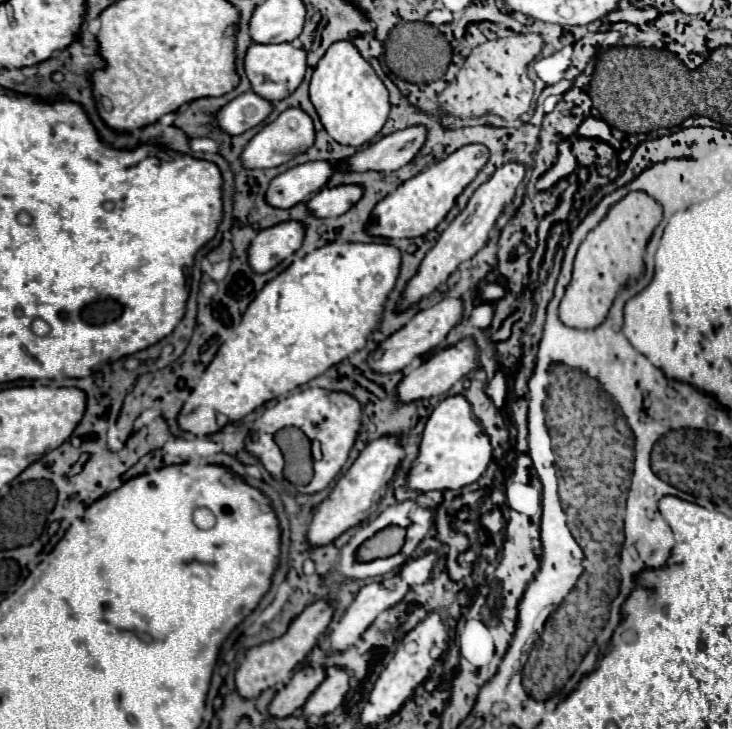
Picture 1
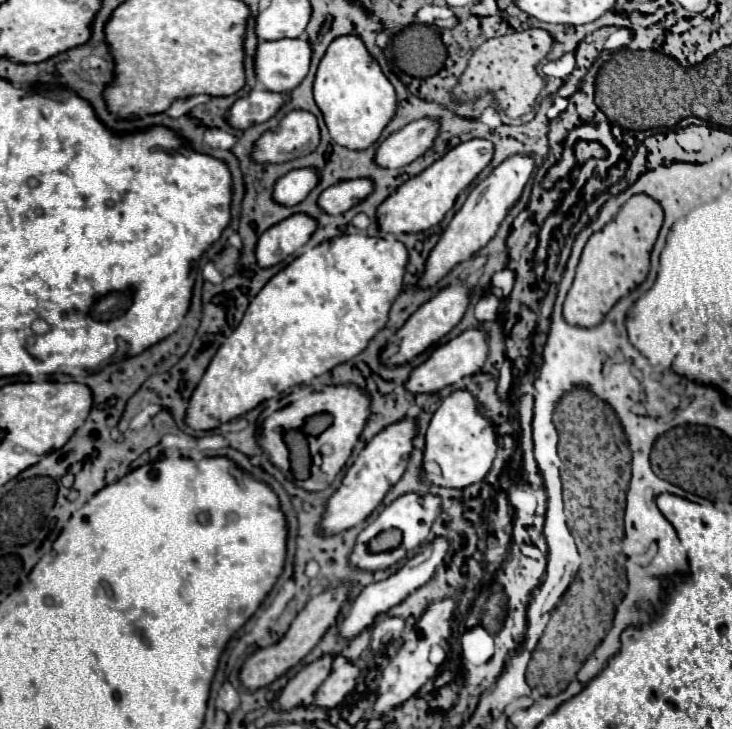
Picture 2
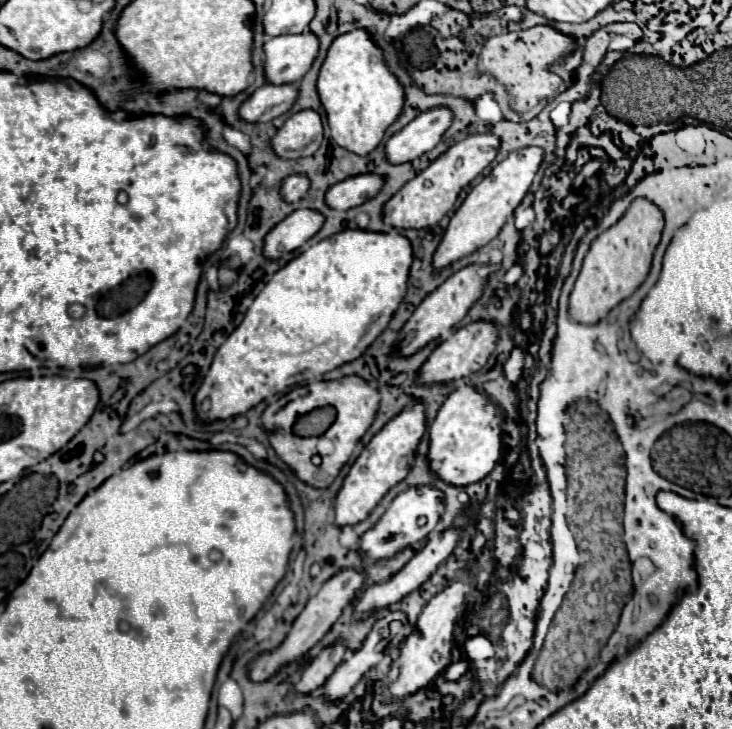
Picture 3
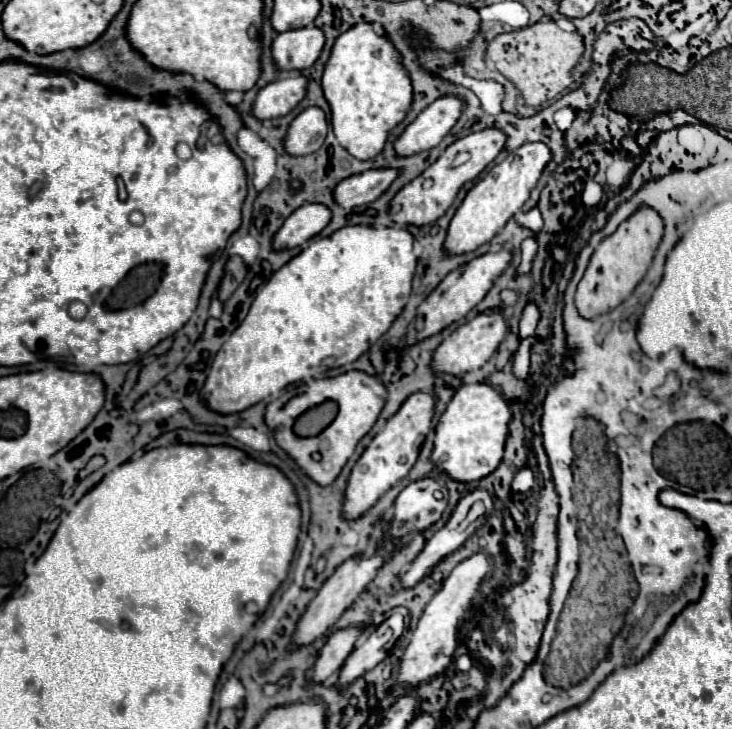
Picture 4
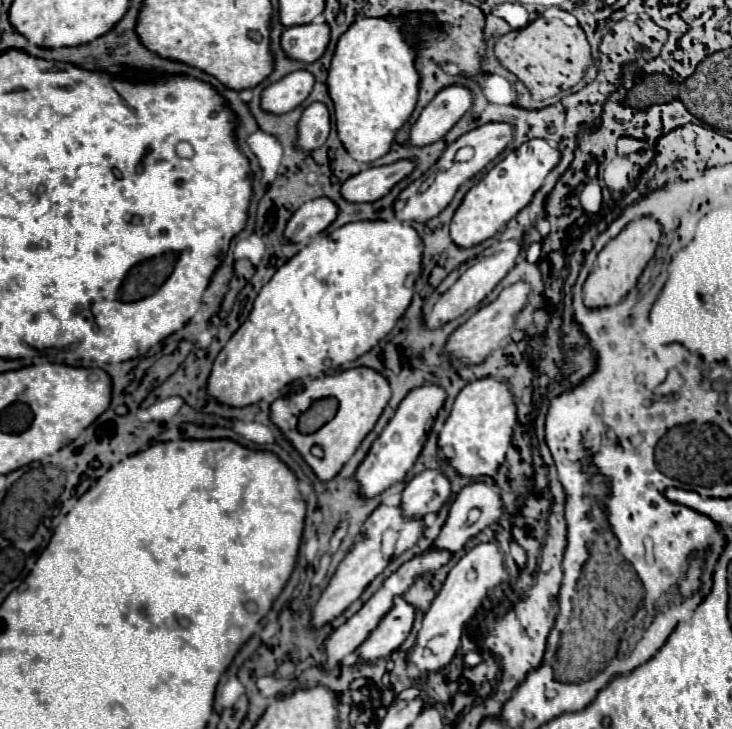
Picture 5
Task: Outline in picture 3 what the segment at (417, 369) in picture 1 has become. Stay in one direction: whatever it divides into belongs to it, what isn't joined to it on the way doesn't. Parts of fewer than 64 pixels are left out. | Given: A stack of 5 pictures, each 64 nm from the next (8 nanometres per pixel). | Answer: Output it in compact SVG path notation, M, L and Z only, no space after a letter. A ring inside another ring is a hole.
M476 320L470 322L462 328L458 328L450 338L446 338L442 344L438 344L434 348L434 352L430 354L430 358L424 362L424 366L420 368L420 376L418 382L420 384L444 384L444 382L452 382L452 380L460 380L468 374L480 372L482 366L488 362L488 358L492 356L494 348L498 342L498 326L494 322L488 320Z

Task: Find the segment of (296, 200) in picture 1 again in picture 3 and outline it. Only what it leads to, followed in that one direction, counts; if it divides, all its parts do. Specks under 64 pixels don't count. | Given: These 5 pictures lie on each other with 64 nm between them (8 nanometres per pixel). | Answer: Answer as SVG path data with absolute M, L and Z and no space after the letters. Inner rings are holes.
M292 174L284 180L280 192L282 192L284 200L296 202L306 194L306 190L308 190L308 178L304 174Z

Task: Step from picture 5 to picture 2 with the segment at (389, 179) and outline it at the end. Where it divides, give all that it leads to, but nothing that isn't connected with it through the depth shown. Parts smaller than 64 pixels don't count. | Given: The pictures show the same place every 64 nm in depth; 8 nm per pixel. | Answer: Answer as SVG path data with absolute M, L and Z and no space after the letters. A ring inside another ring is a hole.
M356 178L356 180L344 180L340 184L334 184L326 188L320 194L320 206L328 214L342 214L350 210L352 206L360 204L368 194L372 194L374 184L368 178Z

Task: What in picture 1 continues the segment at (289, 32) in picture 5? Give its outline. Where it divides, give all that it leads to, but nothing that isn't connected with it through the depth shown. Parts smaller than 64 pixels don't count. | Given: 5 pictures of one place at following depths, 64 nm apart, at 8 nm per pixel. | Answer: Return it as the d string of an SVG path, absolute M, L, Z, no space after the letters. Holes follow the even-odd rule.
M290 42L252 44L246 52L244 68L246 68L246 74L252 82L252 90L266 100L278 102L278 100L284 100L286 96L290 96L300 86L300 82L304 80L304 74L306 74L306 68L308 68L306 66L306 50L296 48Z

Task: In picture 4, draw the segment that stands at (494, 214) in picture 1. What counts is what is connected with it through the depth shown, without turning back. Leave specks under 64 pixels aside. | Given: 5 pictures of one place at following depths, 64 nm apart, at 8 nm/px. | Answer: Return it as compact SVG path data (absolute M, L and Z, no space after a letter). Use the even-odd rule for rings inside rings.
M528 142L516 148L514 152L510 152L506 160L498 162L478 184L472 186L472 190L468 190L464 202L450 220L450 228L444 244L448 252L462 254L490 242L498 234L498 230L502 230L506 222L530 198L530 192L536 188L550 160L552 160L552 150L544 142Z

